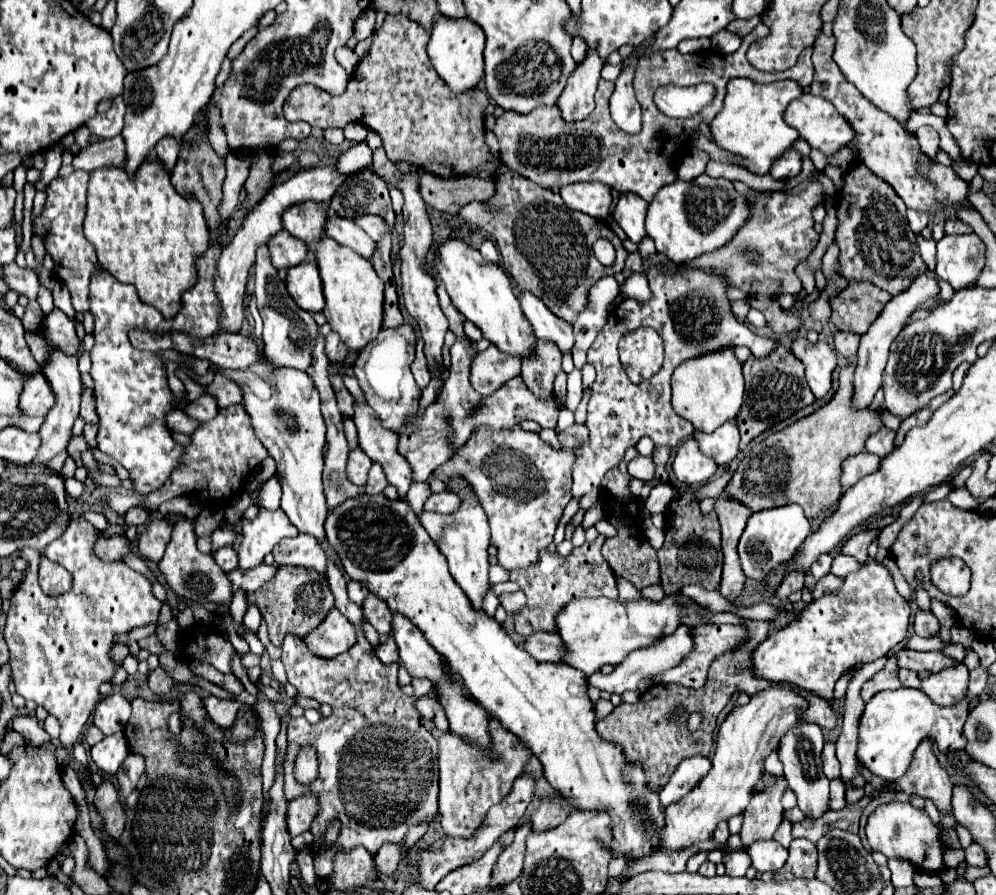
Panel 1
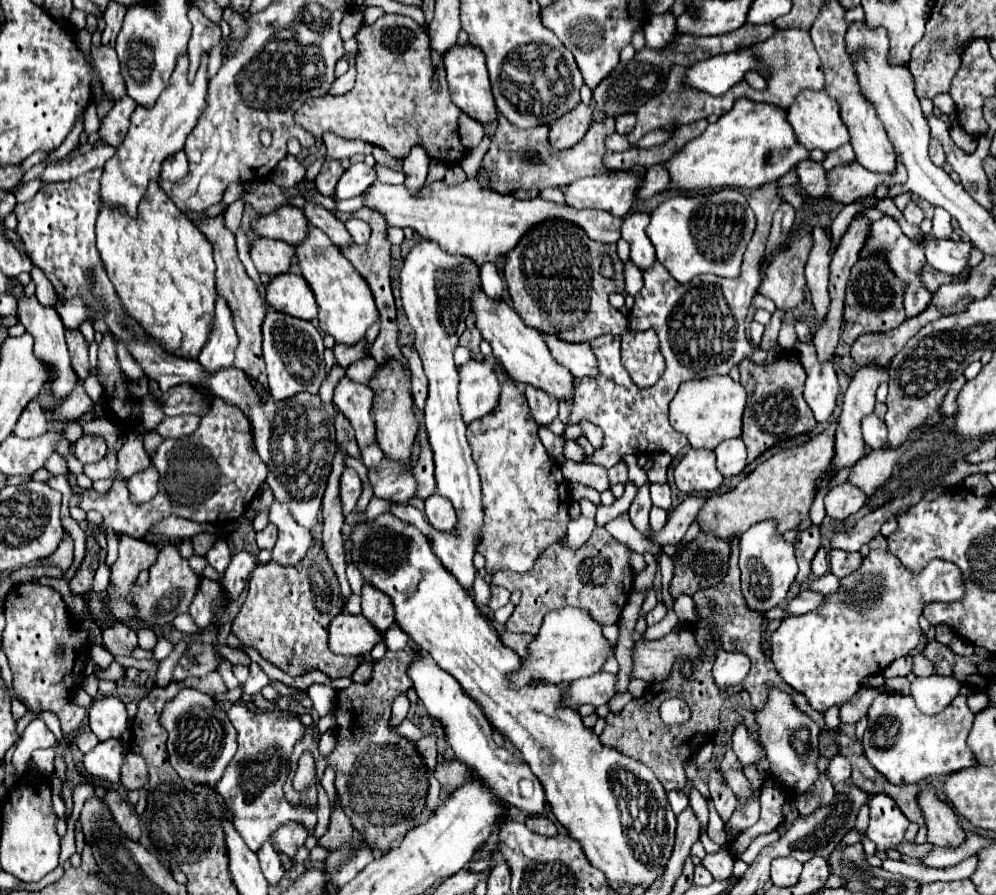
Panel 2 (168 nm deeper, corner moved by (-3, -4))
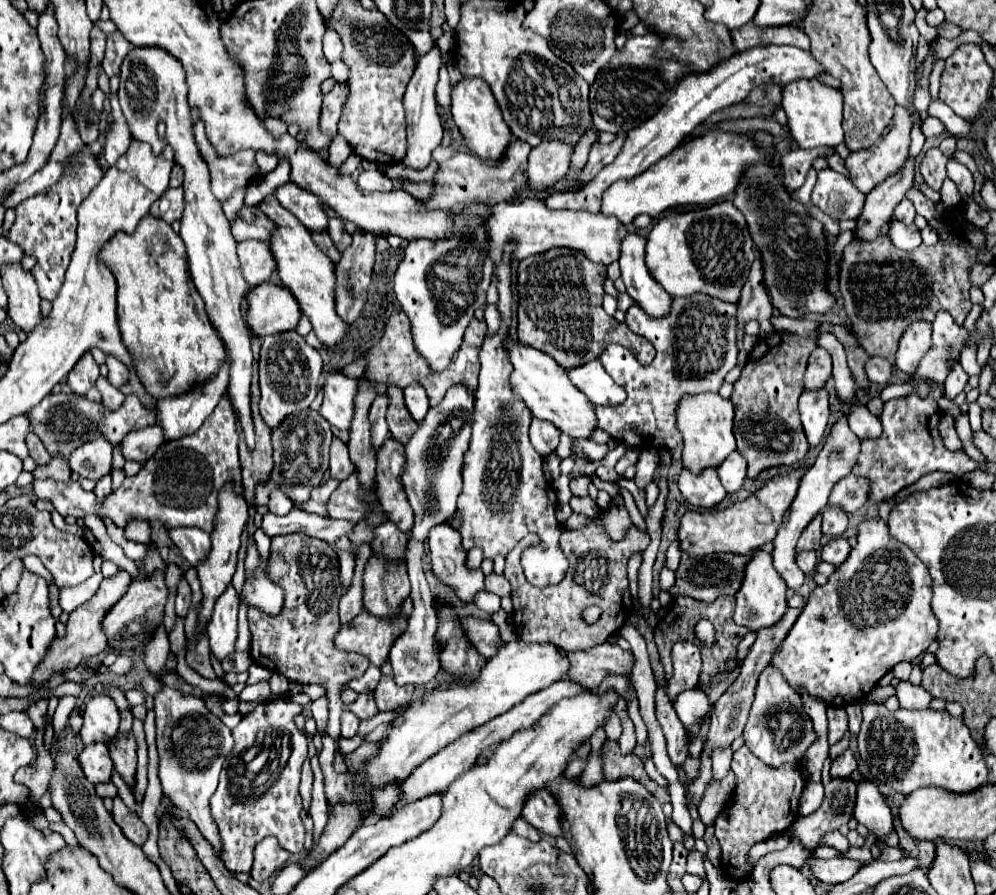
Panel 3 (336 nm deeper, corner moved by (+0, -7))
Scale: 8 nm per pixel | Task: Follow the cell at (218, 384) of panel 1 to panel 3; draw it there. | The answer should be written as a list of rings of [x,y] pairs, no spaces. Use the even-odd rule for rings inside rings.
[[[61,391],[61,393],[47,395],[39,405],[35,405],[31,411],[27,411],[25,417],[29,419],[31,431],[43,441],[49,455],[51,457],[63,457],[63,459],[69,459],[69,455],[79,445],[93,441],[97,437],[105,437],[111,445],[117,445],[123,441],[123,437],[127,433],[155,425],[155,409],[147,411],[141,405],[139,397],[135,397],[135,395],[127,395],[119,409],[109,411],[101,403],[95,403],[95,401],[89,401],[85,397]]]

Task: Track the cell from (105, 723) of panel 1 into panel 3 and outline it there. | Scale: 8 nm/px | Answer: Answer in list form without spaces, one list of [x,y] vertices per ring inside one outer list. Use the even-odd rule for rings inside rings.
[[[95,695],[83,709],[83,727],[79,737],[85,745],[107,743],[119,729],[119,711],[109,695]]]

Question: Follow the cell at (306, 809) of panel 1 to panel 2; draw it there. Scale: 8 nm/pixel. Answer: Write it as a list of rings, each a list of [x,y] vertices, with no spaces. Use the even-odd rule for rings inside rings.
[[[288,822],[282,824],[276,832],[274,832],[274,848],[288,854],[290,858],[296,854],[296,850],[304,844],[308,836],[308,830],[304,828],[302,822]]]

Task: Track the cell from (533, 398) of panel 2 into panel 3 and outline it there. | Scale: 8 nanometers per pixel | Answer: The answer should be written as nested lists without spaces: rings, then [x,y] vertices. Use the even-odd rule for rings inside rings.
[[[533,417],[531,429],[529,429],[529,437],[531,437],[531,445],[535,447],[535,451],[541,457],[551,455],[559,445],[559,431],[555,431],[555,427],[551,427],[549,423],[543,423],[535,417]]]

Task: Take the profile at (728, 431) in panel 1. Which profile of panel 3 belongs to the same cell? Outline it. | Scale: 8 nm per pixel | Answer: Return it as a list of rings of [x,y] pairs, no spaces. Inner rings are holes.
[[[733,451],[729,459],[725,459],[723,465],[717,469],[717,473],[727,493],[737,493],[747,477],[747,461],[743,459],[743,455]]]

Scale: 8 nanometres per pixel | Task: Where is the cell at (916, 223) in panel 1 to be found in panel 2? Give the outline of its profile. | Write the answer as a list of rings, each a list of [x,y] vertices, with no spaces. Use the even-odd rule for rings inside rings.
[[[910,202],[910,204],[904,208],[904,218],[906,218],[910,224],[920,226],[922,220],[924,220],[924,212],[922,212],[922,208],[920,208],[916,202]]]

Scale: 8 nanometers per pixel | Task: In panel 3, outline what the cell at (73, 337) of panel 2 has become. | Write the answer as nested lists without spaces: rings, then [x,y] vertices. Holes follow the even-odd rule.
[[[83,355],[83,359],[67,375],[67,383],[71,391],[77,395],[85,395],[95,385],[97,379],[99,379],[99,365],[93,361],[91,355]]]

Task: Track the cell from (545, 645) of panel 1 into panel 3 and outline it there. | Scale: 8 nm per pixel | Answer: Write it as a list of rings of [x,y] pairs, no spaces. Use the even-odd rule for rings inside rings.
[[[459,617],[459,623],[463,627],[463,633],[467,637],[467,641],[479,651],[481,657],[489,659],[499,643],[499,629],[493,621],[481,621],[481,619],[473,619],[473,617]]]

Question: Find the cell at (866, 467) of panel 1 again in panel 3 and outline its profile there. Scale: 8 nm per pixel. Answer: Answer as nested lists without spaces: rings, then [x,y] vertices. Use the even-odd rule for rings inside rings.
[[[839,509],[823,511],[823,525],[821,525],[823,535],[839,537],[845,531],[845,527],[847,527],[847,515],[843,515],[843,511],[839,511]]]

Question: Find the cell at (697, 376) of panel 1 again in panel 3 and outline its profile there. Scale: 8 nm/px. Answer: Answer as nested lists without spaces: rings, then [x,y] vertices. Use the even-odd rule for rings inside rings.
[[[717,393],[687,395],[677,411],[677,427],[683,433],[683,467],[699,475],[707,467],[719,467],[729,453],[735,451],[733,437],[733,405]]]

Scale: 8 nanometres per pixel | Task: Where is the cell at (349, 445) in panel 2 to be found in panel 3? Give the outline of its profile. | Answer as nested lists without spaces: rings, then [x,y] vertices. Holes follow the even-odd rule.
[[[333,439],[333,443],[331,443],[331,467],[329,467],[331,479],[345,481],[351,473],[353,473],[353,467],[351,467],[351,459],[347,453],[347,445],[341,439]]]

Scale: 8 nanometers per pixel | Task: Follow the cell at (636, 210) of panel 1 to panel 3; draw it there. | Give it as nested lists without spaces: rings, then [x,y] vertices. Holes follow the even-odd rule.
[[[629,233],[621,247],[621,279],[627,295],[653,319],[671,313],[671,295],[651,279],[645,265],[645,239],[639,233]]]

